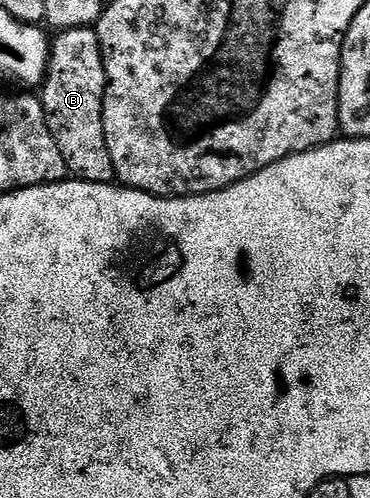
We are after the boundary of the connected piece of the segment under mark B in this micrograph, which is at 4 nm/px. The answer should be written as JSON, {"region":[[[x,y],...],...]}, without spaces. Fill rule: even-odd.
{"region":[[[88,26],[60,31],[56,37],[49,51],[49,72],[39,90],[49,131],[55,144],[59,144],[59,152],[63,152],[66,171],[74,179],[112,183],[117,173],[103,128],[106,80],[101,41],[96,29]]]}

